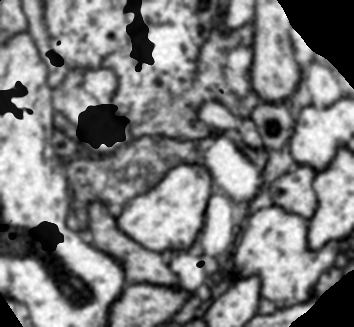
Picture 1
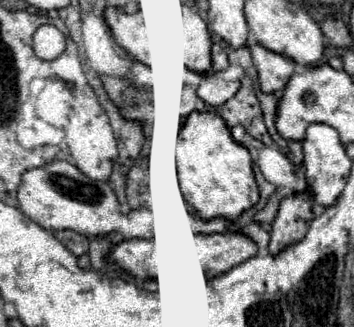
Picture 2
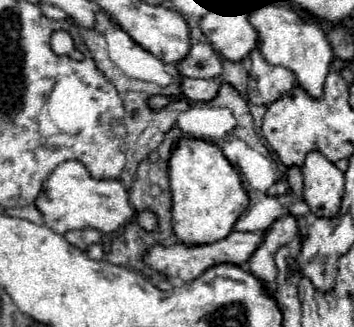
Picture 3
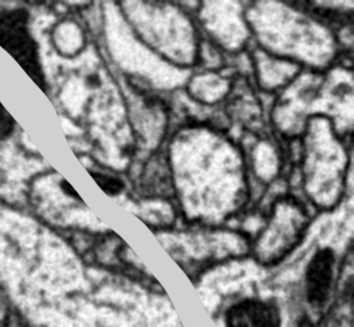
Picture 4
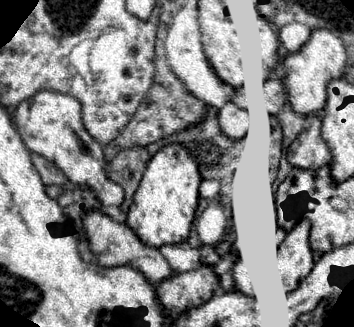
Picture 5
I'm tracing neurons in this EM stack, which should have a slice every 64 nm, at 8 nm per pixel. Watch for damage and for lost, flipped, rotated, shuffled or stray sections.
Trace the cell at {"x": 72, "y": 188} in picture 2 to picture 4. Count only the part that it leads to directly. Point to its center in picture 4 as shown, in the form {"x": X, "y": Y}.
{"x": 65, "y": 198}

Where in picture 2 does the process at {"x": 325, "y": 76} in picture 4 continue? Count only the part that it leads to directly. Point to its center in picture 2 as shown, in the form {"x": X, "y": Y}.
{"x": 324, "y": 95}

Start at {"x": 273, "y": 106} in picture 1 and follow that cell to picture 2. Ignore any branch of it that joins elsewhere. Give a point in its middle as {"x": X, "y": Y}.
{"x": 220, "y": 59}

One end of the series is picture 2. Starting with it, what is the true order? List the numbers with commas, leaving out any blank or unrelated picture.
2, 4, 5, 3, 1

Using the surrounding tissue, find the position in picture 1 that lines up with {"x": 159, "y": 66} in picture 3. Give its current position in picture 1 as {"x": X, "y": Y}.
{"x": 248, "y": 95}

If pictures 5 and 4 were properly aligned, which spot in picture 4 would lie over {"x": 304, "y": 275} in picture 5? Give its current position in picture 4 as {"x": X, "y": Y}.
{"x": 346, "y": 177}

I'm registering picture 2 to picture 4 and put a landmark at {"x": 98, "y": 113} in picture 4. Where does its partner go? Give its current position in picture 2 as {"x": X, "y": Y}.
{"x": 77, "y": 119}

